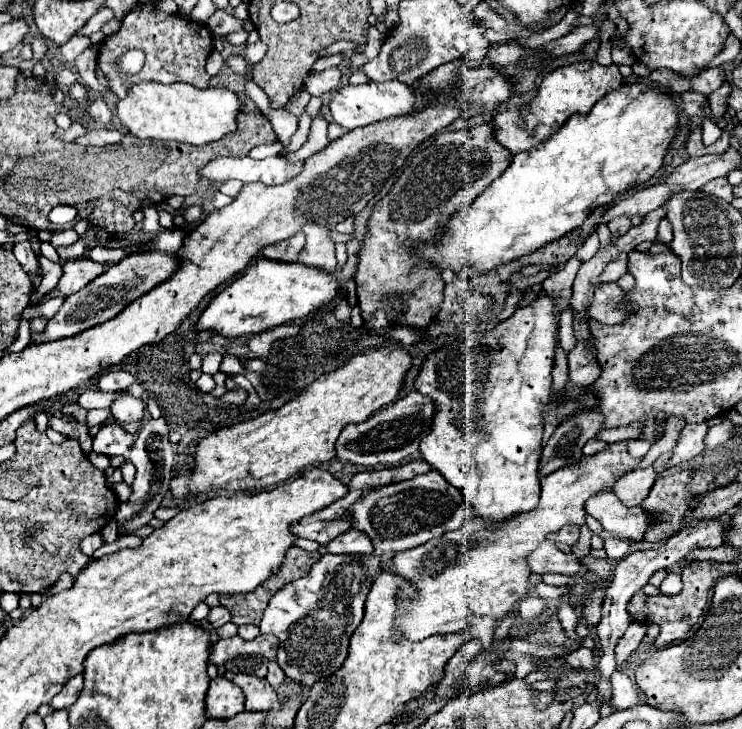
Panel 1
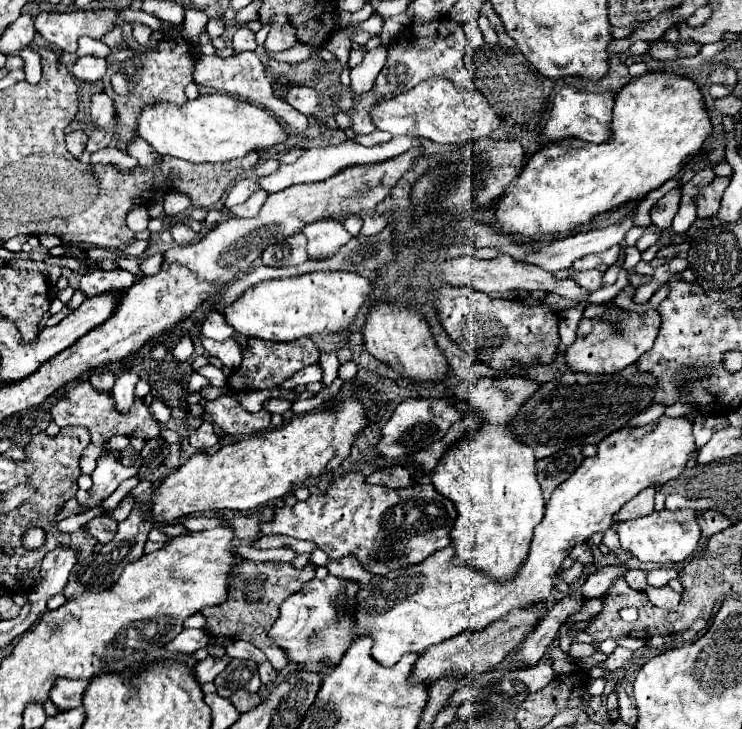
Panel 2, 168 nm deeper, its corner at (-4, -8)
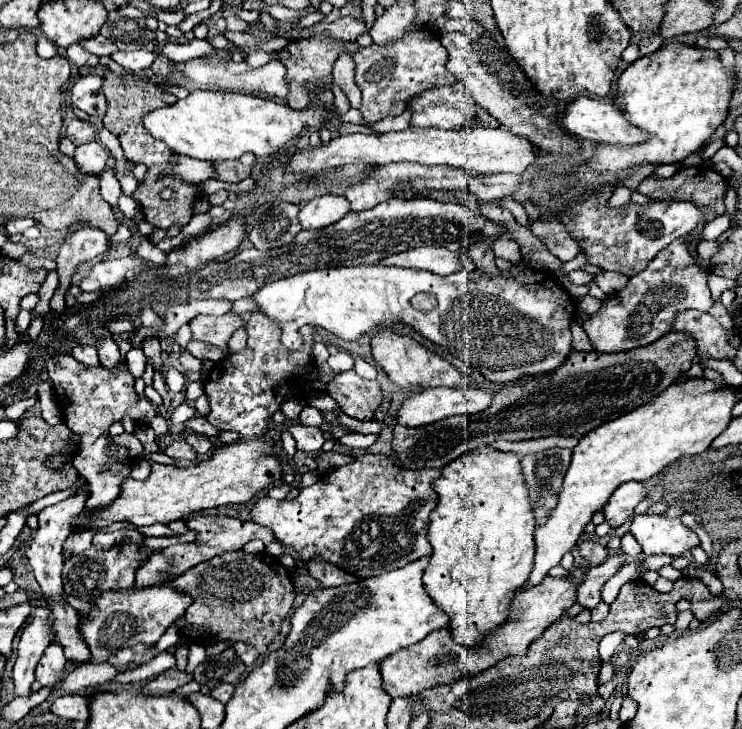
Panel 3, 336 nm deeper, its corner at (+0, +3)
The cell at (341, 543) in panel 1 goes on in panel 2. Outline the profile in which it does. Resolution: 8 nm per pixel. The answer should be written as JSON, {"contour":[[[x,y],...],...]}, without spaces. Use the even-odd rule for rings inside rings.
{"contour":[[[328,559],[326,569],[338,579],[352,579],[358,585],[366,585],[372,579],[372,575],[364,571],[364,567],[360,569],[360,563],[356,563],[356,559]]]}

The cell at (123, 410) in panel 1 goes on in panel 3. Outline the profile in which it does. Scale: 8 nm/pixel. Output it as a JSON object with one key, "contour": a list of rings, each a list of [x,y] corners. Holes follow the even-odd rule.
{"contour":[[[102,340],[96,348],[98,348],[98,356],[104,368],[118,368],[122,364],[120,348],[114,340]]]}

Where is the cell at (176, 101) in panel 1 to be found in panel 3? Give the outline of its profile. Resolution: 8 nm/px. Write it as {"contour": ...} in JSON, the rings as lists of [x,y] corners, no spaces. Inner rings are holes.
{"contour":[[[194,90],[172,106],[148,112],[148,116],[144,116],[144,126],[156,140],[168,144],[172,152],[216,162],[234,160],[246,152],[252,152],[256,156],[274,154],[276,150],[284,148],[294,136],[298,136],[304,128],[320,128],[328,116],[330,112],[326,108],[292,110],[286,104],[254,94]]]}

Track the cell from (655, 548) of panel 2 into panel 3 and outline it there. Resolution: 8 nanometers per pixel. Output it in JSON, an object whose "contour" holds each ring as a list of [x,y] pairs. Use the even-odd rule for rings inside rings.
{"contour":[[[664,514],[634,516],[630,534],[642,546],[644,554],[682,556],[692,546],[700,544],[698,536],[686,528],[680,518],[668,518]]]}

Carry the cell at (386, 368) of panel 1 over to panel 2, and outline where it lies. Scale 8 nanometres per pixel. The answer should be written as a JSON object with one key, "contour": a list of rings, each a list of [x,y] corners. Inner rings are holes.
{"contour":[[[352,397],[340,403],[340,409],[294,417],[278,429],[260,433],[260,437],[252,435],[238,443],[224,445],[214,455],[196,453],[156,487],[148,501],[150,517],[160,525],[214,509],[256,511],[260,505],[292,493],[292,487],[308,477],[318,477],[332,457],[338,459],[340,465],[340,461],[350,453],[354,437],[366,427],[366,423],[362,401]]]}

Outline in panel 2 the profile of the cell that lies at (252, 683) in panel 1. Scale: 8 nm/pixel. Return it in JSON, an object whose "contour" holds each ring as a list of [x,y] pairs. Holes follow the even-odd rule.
{"contour":[[[234,691],[230,695],[230,701],[232,701],[232,705],[236,707],[238,713],[244,713],[244,711],[248,711],[248,709],[252,709],[252,707],[256,707],[256,705],[262,703],[262,699],[260,699],[258,693],[248,695],[246,691]]]}

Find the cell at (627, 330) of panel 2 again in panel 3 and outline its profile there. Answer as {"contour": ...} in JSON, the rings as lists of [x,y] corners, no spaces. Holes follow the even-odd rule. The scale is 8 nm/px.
{"contour":[[[672,242],[668,248],[648,264],[648,268],[628,280],[628,284],[604,300],[598,312],[586,318],[580,326],[588,334],[590,344],[596,352],[626,352],[638,346],[648,346],[668,332],[670,320],[678,310],[702,310],[708,312],[714,304],[708,284],[708,270],[700,268],[686,250],[684,242]]]}

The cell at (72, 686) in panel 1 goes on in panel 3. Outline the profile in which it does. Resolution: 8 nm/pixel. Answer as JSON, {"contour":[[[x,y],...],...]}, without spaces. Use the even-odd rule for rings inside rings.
{"contour":[[[50,644],[42,656],[42,660],[38,662],[38,668],[36,668],[36,680],[42,684],[42,686],[48,686],[48,688],[56,688],[62,678],[66,676],[66,656],[64,656],[64,650],[60,648],[60,644]]]}

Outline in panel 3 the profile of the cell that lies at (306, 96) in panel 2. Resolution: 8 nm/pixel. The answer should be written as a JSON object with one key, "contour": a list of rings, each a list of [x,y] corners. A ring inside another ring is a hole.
{"contour":[[[194,58],[190,62],[174,64],[174,68],[184,72],[190,82],[194,82],[196,86],[202,86],[202,88],[220,88],[220,90],[230,90],[230,92],[262,94],[262,96],[270,96],[270,98],[278,98],[278,100],[284,100],[284,96],[288,94],[286,68],[280,60],[270,60],[268,64],[264,64],[260,68],[252,68],[246,62],[236,64],[236,62],[230,60],[228,64],[208,64],[208,60]]]}

